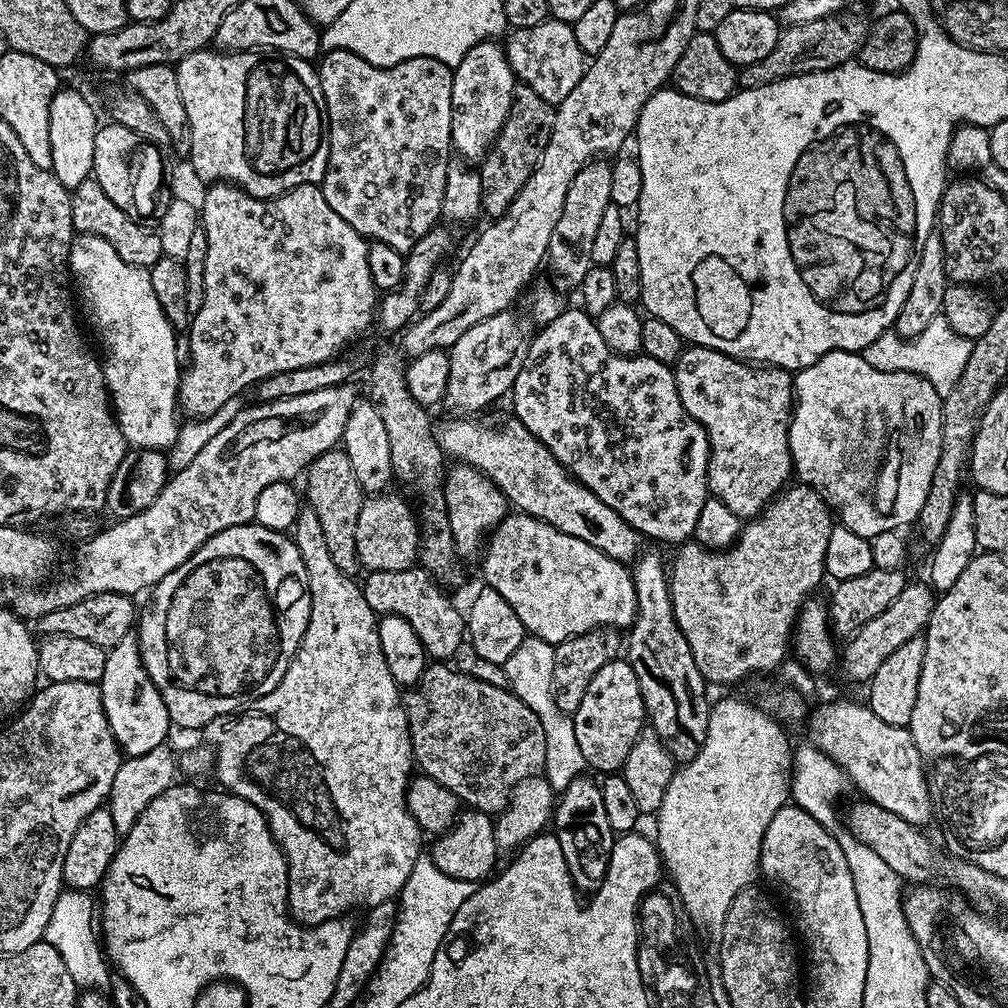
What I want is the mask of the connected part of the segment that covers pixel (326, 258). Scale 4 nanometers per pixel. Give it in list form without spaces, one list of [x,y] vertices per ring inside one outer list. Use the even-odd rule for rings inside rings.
[[[217,182],[207,189],[204,196],[204,205],[198,208],[199,223],[206,230],[206,278],[202,278],[204,297],[202,306],[194,313],[190,320],[188,335],[188,356],[186,352],[186,367],[180,377],[180,398],[178,408],[193,420],[203,420],[205,416],[214,414],[214,410],[222,410],[226,402],[237,399],[250,386],[255,386],[261,380],[270,378],[282,371],[298,370],[299,367],[310,367],[316,364],[324,364],[335,361],[344,344],[356,340],[368,328],[368,323],[373,323],[374,313],[378,305],[378,289],[370,278],[370,262],[368,261],[369,241],[346,222],[346,218],[338,218],[334,214],[330,202],[326,202],[323,187],[314,184],[303,184],[284,192],[280,196],[272,196],[269,200],[263,200],[257,196],[251,196],[248,192],[234,184]]]

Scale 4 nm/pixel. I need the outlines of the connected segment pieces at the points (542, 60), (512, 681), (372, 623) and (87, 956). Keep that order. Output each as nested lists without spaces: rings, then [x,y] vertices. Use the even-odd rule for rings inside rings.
[[[549,18],[533,28],[515,29],[506,40],[508,61],[517,81],[530,85],[534,94],[542,94],[542,98],[553,106],[561,104],[566,94],[570,94],[570,90],[574,90],[574,86],[578,86],[584,77],[586,55],[579,48],[572,27]]]
[[[528,634],[510,658],[506,658],[503,667],[507,687],[534,714],[538,714],[538,722],[542,722],[542,734],[546,734],[546,762],[543,775],[551,785],[553,793],[559,794],[574,782],[574,778],[585,775],[586,765],[582,758],[582,750],[578,747],[578,738],[574,734],[571,715],[558,710],[558,702],[554,702],[552,683],[554,682],[554,654],[556,649],[550,642]]]
[[[301,507],[296,523],[290,529],[290,535],[306,566],[310,598],[310,618],[300,649],[294,654],[282,682],[278,682],[278,686],[274,686],[270,694],[253,700],[231,716],[214,718],[202,730],[202,736],[209,740],[205,741],[214,753],[214,776],[220,779],[219,787],[232,792],[238,798],[246,798],[246,802],[258,806],[260,813],[266,818],[277,846],[288,860],[289,913],[297,924],[311,926],[337,919],[341,914],[348,914],[344,912],[350,911],[351,908],[360,908],[363,904],[365,909],[371,910],[382,902],[396,900],[402,886],[406,886],[406,878],[410,878],[410,870],[414,870],[414,862],[418,862],[422,854],[422,833],[408,809],[408,782],[414,775],[412,729],[408,727],[401,685],[397,684],[390,674],[390,666],[386,666],[386,658],[382,654],[382,642],[378,642],[378,613],[372,609],[370,602],[366,602],[363,587],[353,577],[342,574],[342,570],[338,570],[337,564],[330,559],[330,549],[326,546],[322,526],[318,523],[318,514],[314,514],[312,508]]]
[[[61,891],[44,931],[43,943],[54,946],[54,950],[62,954],[62,962],[66,962],[66,970],[70,970],[70,978],[74,978],[77,989],[104,990],[111,985],[113,973],[110,971],[101,937],[97,929],[96,932],[92,929],[91,899],[93,897],[86,892]]]

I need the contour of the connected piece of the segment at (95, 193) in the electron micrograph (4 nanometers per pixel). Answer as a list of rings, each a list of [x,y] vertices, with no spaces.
[[[89,178],[86,182],[82,182],[82,186],[71,189],[71,193],[70,218],[73,233],[106,238],[106,242],[110,242],[110,246],[114,246],[114,250],[118,250],[118,258],[122,258],[122,262],[130,262],[130,266],[150,270],[154,266],[154,262],[158,262],[158,258],[165,256],[159,231],[152,229],[151,232],[144,225],[147,223],[131,217],[125,210],[122,210],[102,190],[95,179]]]

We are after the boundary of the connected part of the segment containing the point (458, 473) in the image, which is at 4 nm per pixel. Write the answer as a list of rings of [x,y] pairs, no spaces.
[[[453,463],[444,478],[444,497],[450,518],[450,530],[454,534],[456,553],[461,561],[468,562],[471,556],[479,557],[485,547],[485,537],[505,516],[509,515],[508,499],[501,494],[497,484],[489,476],[468,464]]]

